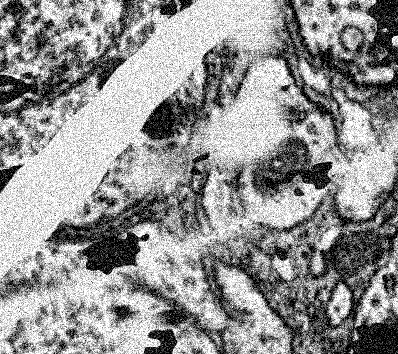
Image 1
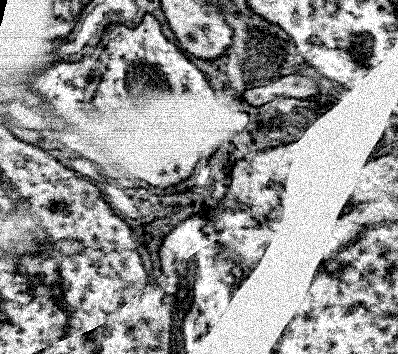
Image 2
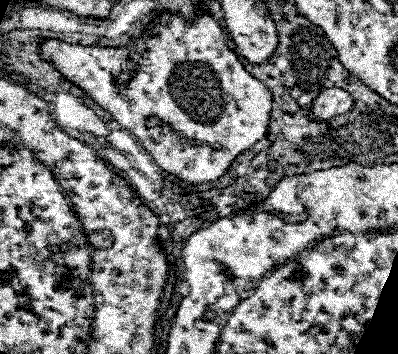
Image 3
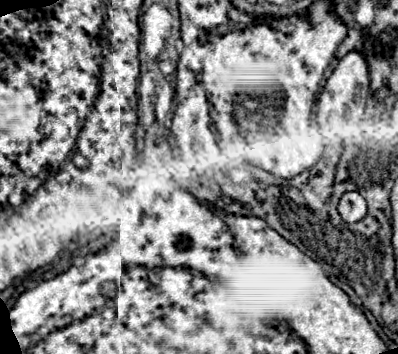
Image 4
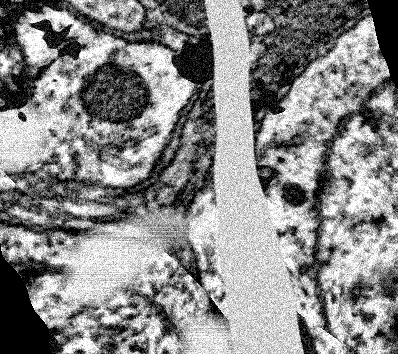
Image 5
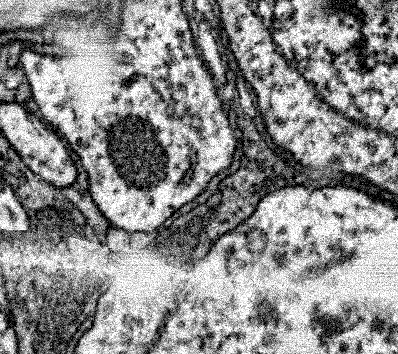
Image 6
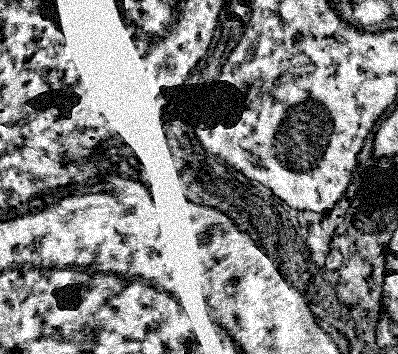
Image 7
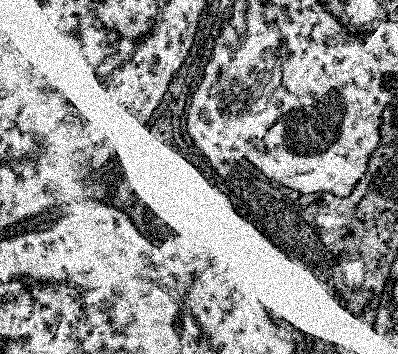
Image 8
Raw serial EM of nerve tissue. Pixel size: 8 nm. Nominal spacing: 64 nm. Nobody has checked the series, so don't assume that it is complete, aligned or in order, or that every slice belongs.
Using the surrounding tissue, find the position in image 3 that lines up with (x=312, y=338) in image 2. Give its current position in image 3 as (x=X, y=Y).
(x=258, y=340)

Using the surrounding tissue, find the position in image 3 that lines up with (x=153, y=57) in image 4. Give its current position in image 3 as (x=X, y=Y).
(x=96, y=138)

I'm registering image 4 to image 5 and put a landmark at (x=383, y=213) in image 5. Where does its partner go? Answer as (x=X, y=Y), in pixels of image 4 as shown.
(x=168, y=328)

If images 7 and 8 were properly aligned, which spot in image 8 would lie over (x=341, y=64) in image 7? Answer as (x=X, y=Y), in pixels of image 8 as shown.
(x=326, y=71)

